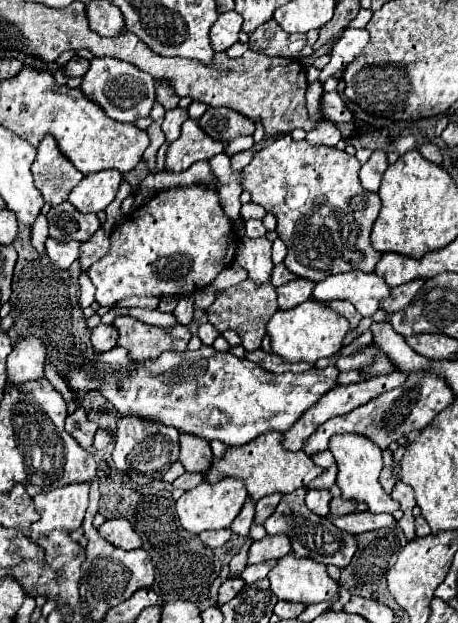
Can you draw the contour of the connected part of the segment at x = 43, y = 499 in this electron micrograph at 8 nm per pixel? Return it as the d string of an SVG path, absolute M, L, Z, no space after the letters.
M63 485L53 491L39 493L33 501L41 519L31 525L31 539L39 539L41 533L49 533L53 529L75 531L81 527L89 505L89 485Z

